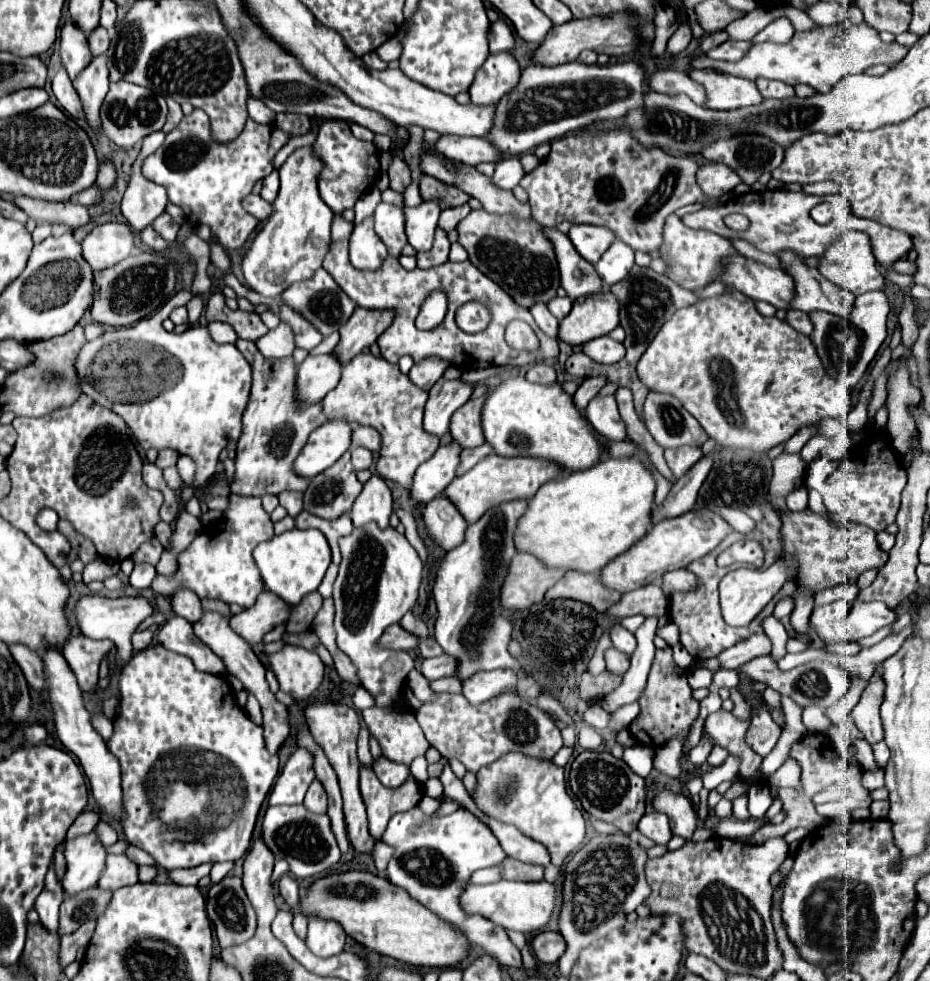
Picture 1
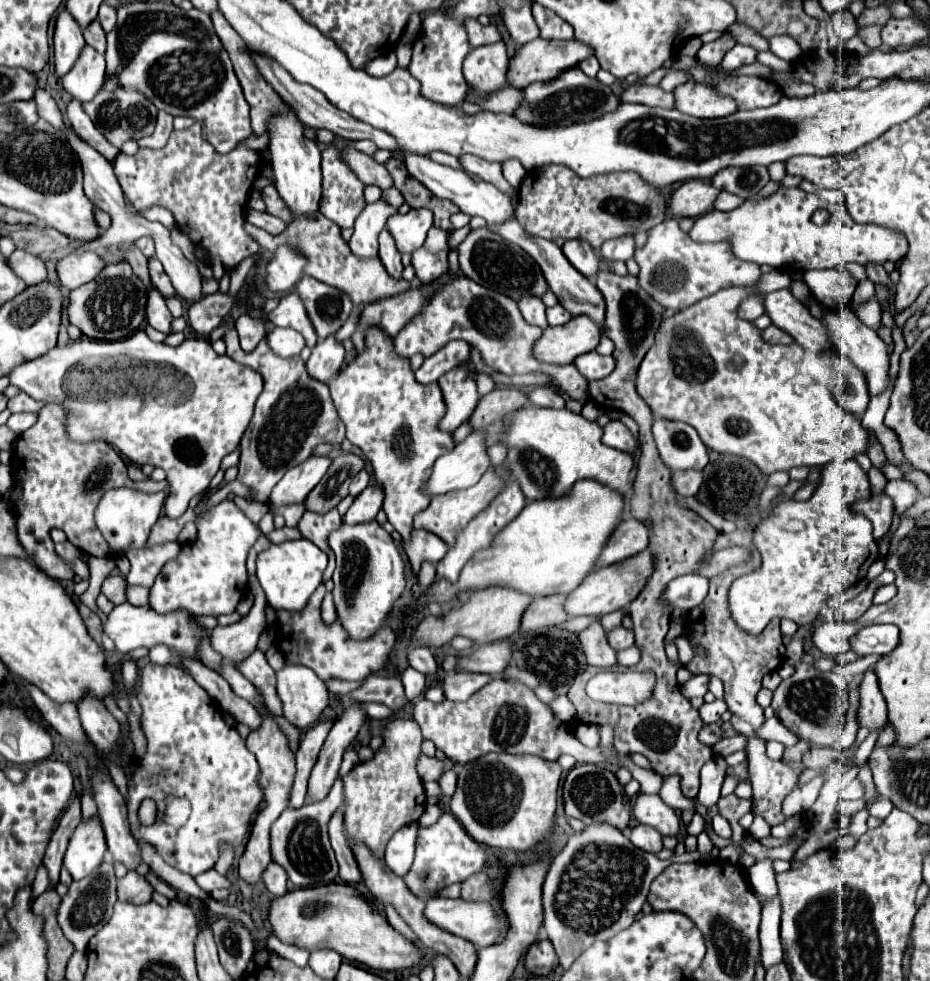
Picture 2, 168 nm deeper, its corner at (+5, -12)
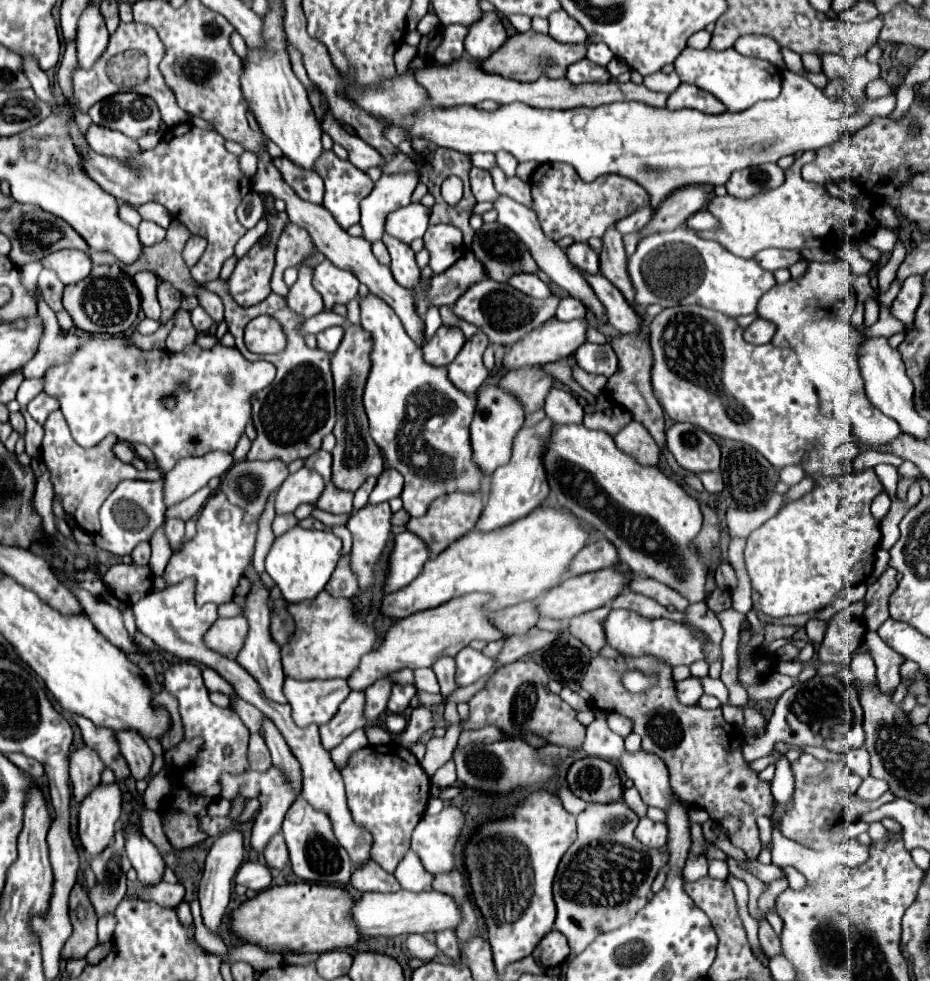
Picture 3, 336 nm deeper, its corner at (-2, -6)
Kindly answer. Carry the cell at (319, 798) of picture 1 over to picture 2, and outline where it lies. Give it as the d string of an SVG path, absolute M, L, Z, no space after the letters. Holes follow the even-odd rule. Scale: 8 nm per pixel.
M353 703L337 719L337 723L329 731L327 741L319 753L319 759L311 771L307 801L321 801L329 793L333 781L339 775L339 767L341 767L345 749L357 737L359 729L367 723L367 719L369 717L365 717L365 713L361 713L361 703Z

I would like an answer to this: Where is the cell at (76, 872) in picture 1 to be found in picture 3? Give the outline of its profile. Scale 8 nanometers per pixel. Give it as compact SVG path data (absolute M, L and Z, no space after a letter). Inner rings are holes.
M116 783L102 785L88 795L78 813L78 839L88 855L100 855L114 839L120 819L122 793Z

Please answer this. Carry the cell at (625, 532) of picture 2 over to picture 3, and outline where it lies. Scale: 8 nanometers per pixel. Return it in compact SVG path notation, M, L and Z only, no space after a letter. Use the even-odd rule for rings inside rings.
M596 535L588 543L588 547L584 547L584 551L580 551L580 555L576 555L576 559L572 561L570 575L590 573L590 571L606 569L606 567L616 567L616 565L620 565L616 547L612 543L608 543L608 539L604 535Z

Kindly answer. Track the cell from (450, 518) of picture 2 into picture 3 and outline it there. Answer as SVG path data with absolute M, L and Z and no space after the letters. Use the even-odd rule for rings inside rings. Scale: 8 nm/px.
M454 491L454 493L448 493L444 497L434 499L434 503L428 507L426 515L410 519L406 523L406 527L412 533L420 535L428 543L428 547L432 547L434 555L440 555L448 545L452 545L454 541L458 541L462 535L466 535L472 529L472 523L476 523L482 509L484 509L484 495L482 493Z

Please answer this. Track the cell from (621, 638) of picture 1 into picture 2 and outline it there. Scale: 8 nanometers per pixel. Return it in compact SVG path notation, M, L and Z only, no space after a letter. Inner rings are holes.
M615 627L607 633L607 639L609 639L609 645L619 651L619 649L627 649L631 645L635 645L635 637L633 637L633 631L631 629L625 629L625 627Z

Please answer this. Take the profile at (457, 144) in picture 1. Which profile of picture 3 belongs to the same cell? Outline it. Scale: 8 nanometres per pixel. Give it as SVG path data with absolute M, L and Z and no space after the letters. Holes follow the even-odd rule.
M494 165L494 167L490 169L490 175L492 175L492 179L494 179L494 187L496 187L498 193L504 193L504 195L508 195L510 199L514 199L514 201L524 203L524 205L530 207L532 197L530 197L530 187L528 187L526 181L522 181L522 179L518 179L518 177L508 177L508 175L504 175L504 171L502 171L498 165Z

